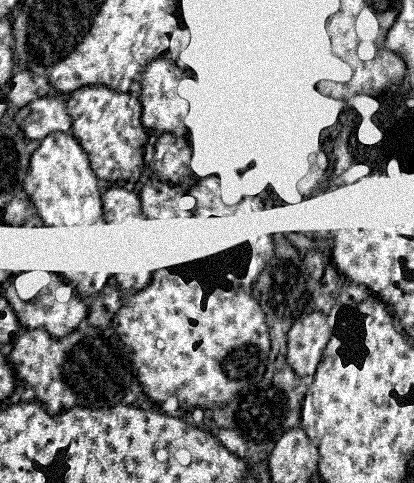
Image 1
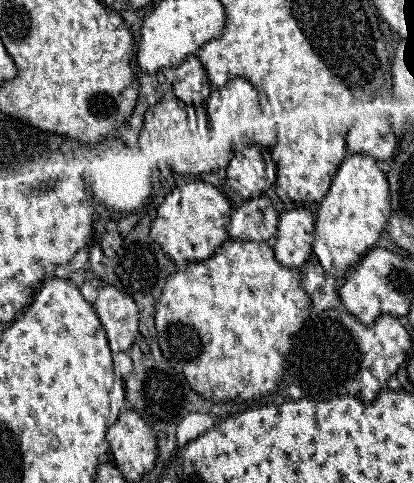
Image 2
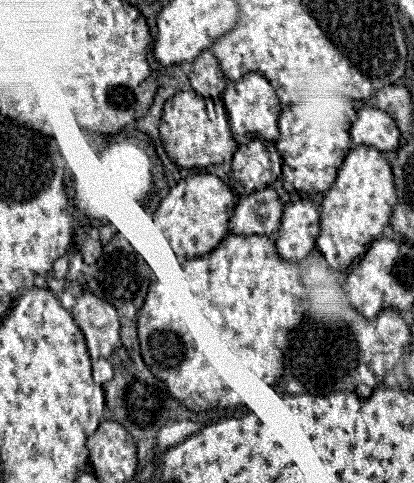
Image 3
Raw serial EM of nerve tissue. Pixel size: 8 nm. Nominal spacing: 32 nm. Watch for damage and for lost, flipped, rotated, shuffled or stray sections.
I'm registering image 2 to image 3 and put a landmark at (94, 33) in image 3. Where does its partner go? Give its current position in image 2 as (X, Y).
(77, 39)

